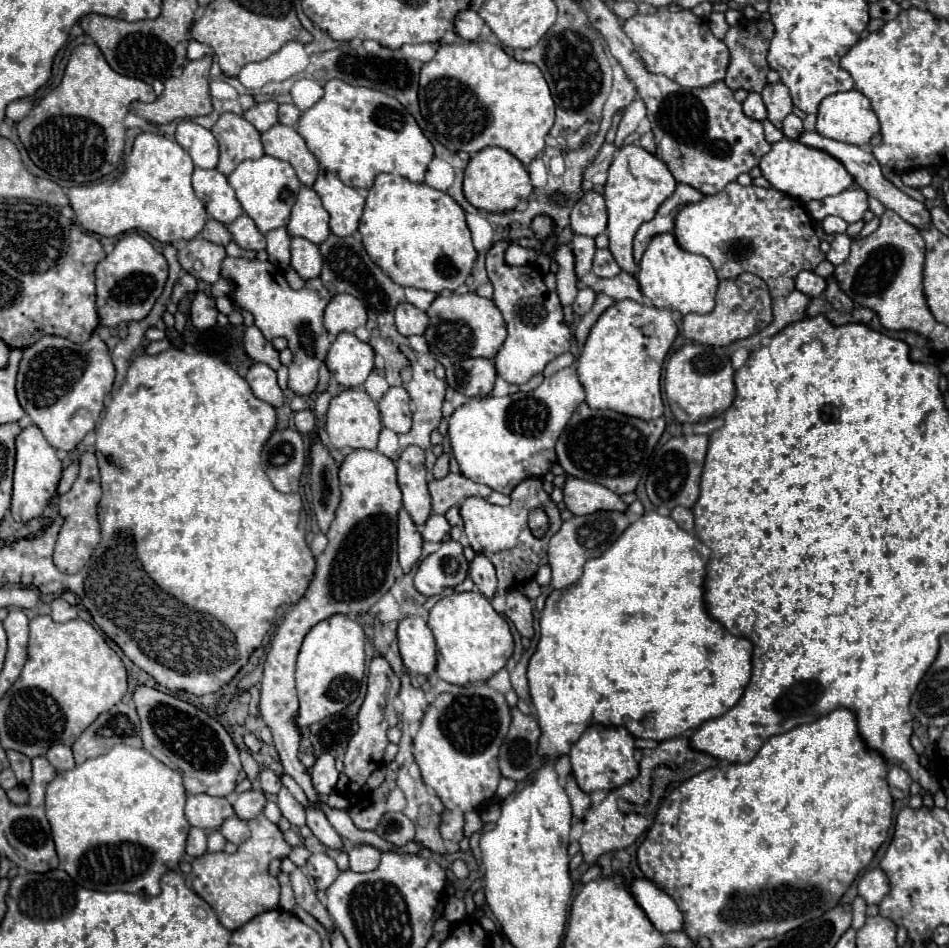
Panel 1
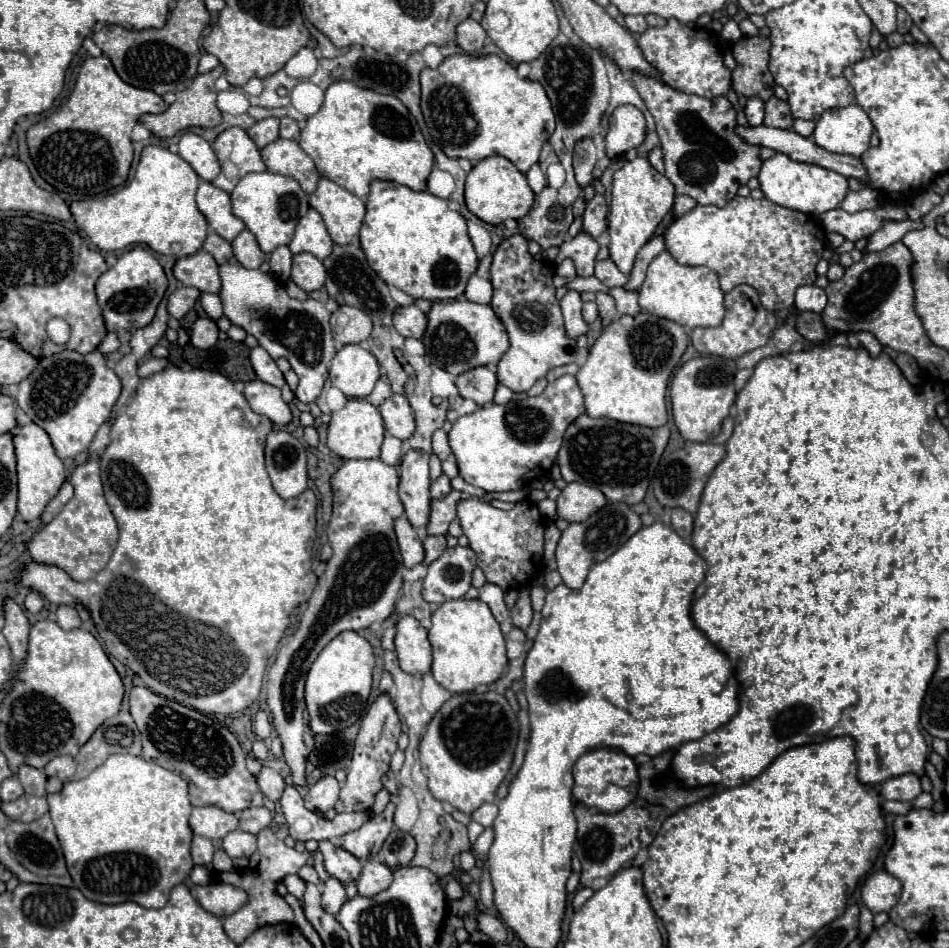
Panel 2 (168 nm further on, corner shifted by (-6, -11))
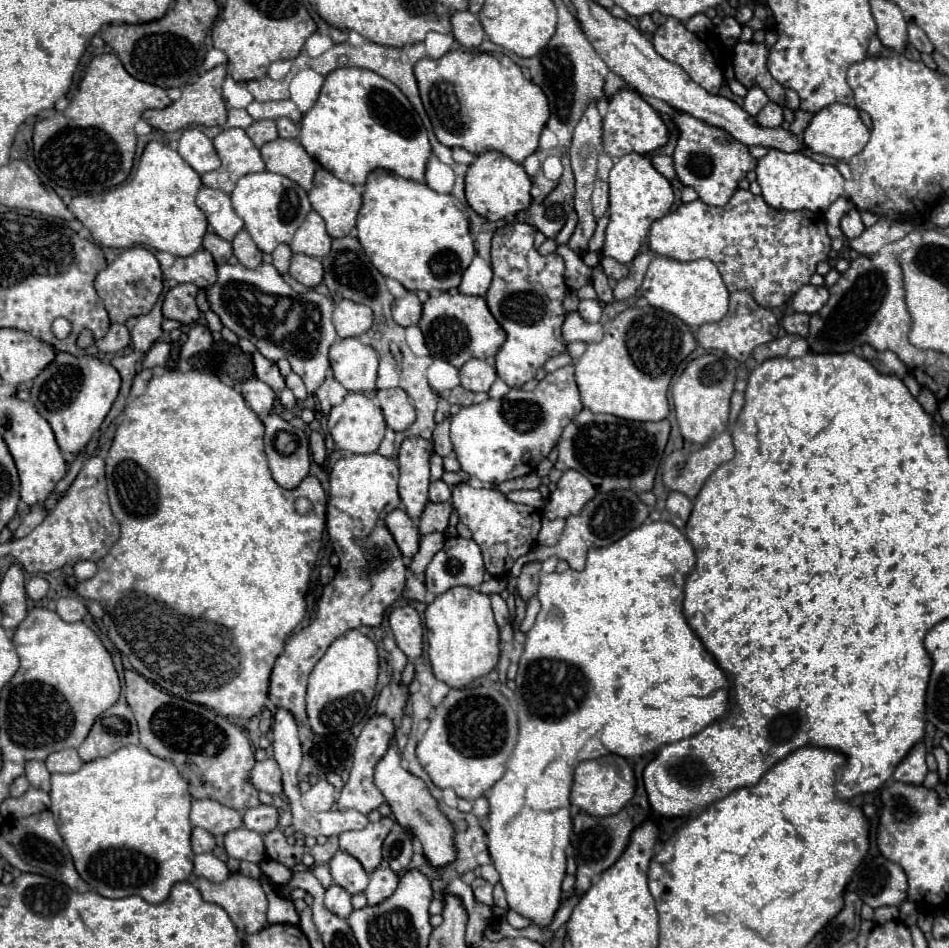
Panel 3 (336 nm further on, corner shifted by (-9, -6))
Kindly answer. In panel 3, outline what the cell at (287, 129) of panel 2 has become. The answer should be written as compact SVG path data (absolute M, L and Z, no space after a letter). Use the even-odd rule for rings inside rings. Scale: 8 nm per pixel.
M287 117L277 119L277 131L279 131L279 137L283 137L283 139L297 139L299 137L299 127Z

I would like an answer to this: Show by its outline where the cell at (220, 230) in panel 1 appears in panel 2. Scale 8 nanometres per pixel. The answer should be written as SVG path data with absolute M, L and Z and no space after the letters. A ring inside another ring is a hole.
M212 230L208 232L208 236L206 236L204 244L202 244L202 250L212 254L218 264L226 264L232 258L232 246L230 246L230 242L224 240L222 236L218 236Z

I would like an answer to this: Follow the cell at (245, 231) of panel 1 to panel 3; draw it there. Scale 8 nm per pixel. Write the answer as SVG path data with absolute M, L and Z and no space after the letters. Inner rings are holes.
M243 229L237 233L237 237L233 239L233 251L235 251L235 257L239 259L241 265L249 267L249 269L255 269L261 265L261 251L259 247L255 245L255 241L251 239L251 235Z

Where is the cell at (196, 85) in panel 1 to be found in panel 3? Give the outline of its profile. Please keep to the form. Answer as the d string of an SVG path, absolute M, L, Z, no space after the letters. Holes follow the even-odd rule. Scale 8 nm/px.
M217 65L211 71L205 71L199 81L189 83L183 87L181 97L177 101L173 101L169 107L165 109L149 109L143 113L143 119L155 127L161 129L165 133L169 131L179 131L185 129L189 125L205 125L205 127L215 127L215 125L223 125L227 121L227 109L223 103L223 95L221 95L221 85L223 79L227 75L227 65Z

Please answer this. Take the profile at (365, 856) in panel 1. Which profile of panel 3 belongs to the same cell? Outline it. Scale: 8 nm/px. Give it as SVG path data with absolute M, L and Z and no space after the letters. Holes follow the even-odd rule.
M381 863L369 877L369 885L365 889L367 901L381 903L383 899L387 899L387 895L391 895L395 891L397 885L399 885L397 873L393 873L385 863Z

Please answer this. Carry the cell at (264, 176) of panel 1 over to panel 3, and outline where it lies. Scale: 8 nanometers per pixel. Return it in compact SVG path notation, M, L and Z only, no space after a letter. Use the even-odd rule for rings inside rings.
M271 171L247 173L245 177L241 177L231 193L231 201L235 213L245 221L247 233L253 237L253 241L263 253L273 253L277 245L291 243L297 227L311 211L307 191L295 181Z

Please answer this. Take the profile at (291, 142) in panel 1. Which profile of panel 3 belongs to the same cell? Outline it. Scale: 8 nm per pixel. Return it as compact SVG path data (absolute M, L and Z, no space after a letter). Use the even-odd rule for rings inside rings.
M275 139L261 147L261 157L267 165L267 171L289 177L299 183L305 191L313 187L313 175L317 169L315 159L301 147L295 139Z

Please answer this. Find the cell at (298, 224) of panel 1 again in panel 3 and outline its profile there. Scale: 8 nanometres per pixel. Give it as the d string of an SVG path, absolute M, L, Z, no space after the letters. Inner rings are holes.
M311 211L303 225L297 229L291 241L293 253L305 253L311 257L323 257L331 249L331 237L327 235L325 221L317 211Z

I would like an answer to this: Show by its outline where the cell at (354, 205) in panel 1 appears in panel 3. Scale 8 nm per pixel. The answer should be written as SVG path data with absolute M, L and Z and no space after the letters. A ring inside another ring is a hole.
M319 167L315 173L309 201L313 209L325 219L327 233L333 239L347 237L351 233L363 205L361 193L351 183L337 179L323 167Z

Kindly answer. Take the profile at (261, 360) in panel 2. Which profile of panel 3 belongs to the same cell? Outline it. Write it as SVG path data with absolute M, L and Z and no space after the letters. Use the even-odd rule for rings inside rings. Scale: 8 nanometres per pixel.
M253 351L253 365L255 365L255 375L257 379L265 381L267 385L271 385L277 393L285 389L285 379L279 373L279 367L275 361L263 357L259 351Z

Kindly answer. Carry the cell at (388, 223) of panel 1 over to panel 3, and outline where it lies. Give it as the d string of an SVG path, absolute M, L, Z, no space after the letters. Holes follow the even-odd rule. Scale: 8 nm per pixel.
M375 169L367 177L363 207L357 217L357 239L367 251L371 263L385 277L397 279L407 291L449 291L459 287L465 269L477 253L469 233L469 221L455 207L453 195L441 195L437 191L431 191L427 183L403 179L387 169Z

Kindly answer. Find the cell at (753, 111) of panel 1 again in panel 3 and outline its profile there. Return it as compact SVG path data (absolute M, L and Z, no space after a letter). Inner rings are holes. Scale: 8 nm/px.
M753 87L753 89L749 89L749 93L747 93L747 97L743 99L745 101L745 105L743 105L743 109L749 113L749 115L757 115L765 105L767 105L767 101L769 101L769 97L765 95L765 91L763 89L759 89L759 87Z

